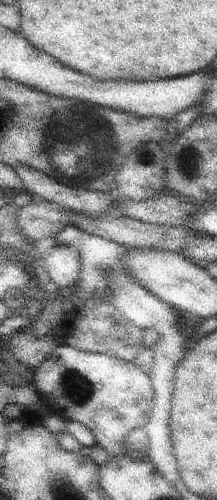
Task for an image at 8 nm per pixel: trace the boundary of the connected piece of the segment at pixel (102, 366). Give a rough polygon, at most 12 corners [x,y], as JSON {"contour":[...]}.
{"contour":[[62,344],[31,386],[112,457],[155,401],[134,361]]}

